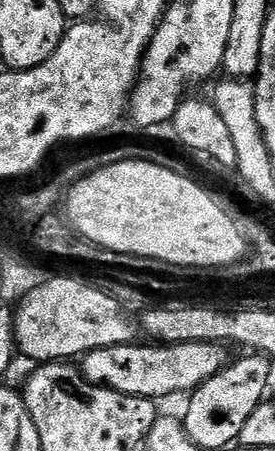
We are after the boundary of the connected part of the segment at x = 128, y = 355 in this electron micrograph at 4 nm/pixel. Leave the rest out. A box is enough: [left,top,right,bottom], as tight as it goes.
[80,343,228,397]

